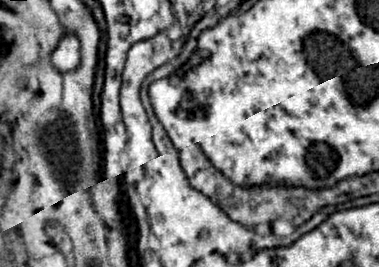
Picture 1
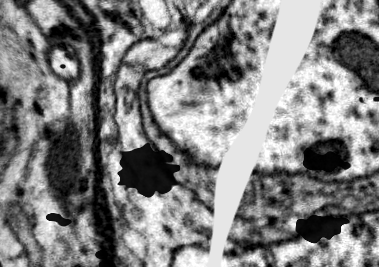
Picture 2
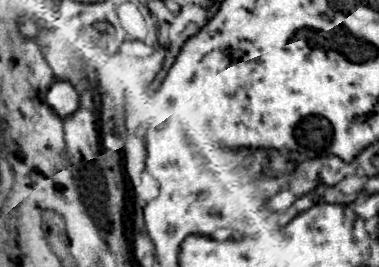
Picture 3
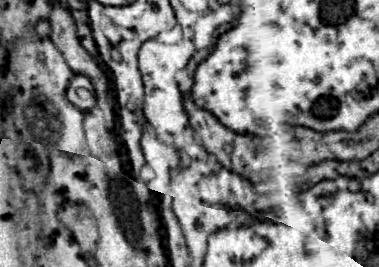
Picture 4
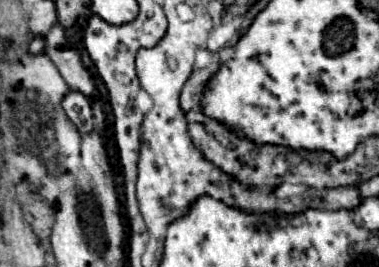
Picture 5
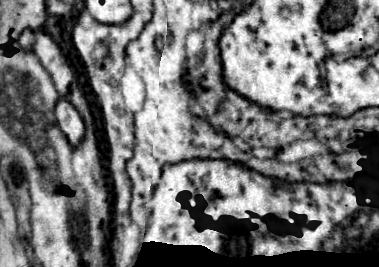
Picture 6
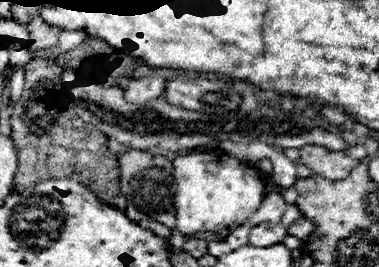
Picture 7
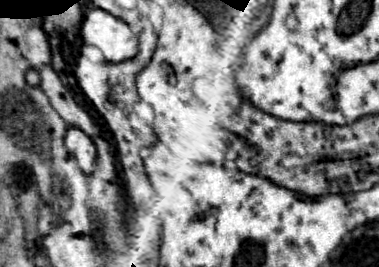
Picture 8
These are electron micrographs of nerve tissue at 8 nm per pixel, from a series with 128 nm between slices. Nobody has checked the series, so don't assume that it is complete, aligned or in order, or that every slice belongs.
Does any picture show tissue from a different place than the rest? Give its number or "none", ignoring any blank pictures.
7

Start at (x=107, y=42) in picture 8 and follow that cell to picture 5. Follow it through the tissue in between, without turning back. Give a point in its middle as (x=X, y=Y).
(x=112, y=0)

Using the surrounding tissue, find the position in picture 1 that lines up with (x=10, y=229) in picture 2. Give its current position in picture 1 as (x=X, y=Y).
(x=42, y=229)

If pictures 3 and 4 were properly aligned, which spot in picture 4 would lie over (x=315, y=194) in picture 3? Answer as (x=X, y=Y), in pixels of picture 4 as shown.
(x=322, y=173)

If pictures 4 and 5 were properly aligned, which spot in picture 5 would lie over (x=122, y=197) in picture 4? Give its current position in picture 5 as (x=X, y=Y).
(x=85, y=191)

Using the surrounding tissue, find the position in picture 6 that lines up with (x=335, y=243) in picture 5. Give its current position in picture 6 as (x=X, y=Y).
(x=330, y=224)

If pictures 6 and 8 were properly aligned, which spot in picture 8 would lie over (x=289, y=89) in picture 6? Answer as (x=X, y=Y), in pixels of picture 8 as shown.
(x=295, y=105)

